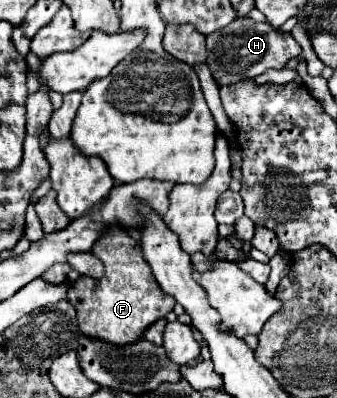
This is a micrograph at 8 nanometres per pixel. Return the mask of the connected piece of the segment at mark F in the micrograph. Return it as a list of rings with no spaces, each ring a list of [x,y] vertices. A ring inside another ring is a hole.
[[[116,225],[98,239],[92,253],[104,263],[104,277],[80,277],[74,281],[68,293],[68,301],[78,313],[80,333],[112,345],[130,345],[132,341],[140,341],[142,333],[154,321],[166,317],[172,311],[176,305],[174,297],[166,295],[156,283],[148,261],[142,257],[142,247],[138,241]]]

